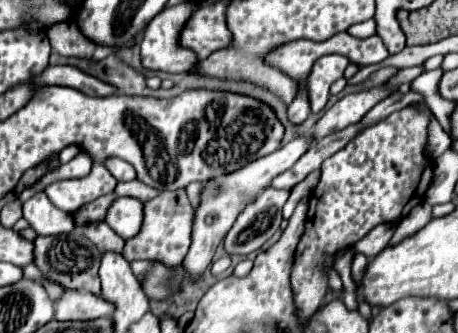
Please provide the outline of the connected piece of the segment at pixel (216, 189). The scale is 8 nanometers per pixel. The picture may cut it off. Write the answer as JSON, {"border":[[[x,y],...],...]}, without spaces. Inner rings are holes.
{"border":[[[310,136],[296,138],[296,140],[288,142],[288,144],[284,144],[282,148],[278,148],[274,154],[262,156],[262,158],[258,158],[254,162],[248,162],[244,168],[240,168],[236,172],[222,174],[222,176],[216,176],[216,178],[210,178],[210,180],[202,182],[200,204],[194,210],[194,222],[192,222],[192,246],[190,246],[190,250],[188,250],[186,258],[184,258],[188,278],[198,278],[208,268],[218,244],[224,240],[224,236],[232,228],[232,224],[236,222],[238,214],[270,186],[274,176],[278,176],[278,174],[286,172],[288,168],[292,168],[294,162],[310,148],[310,144],[312,144]]]}

